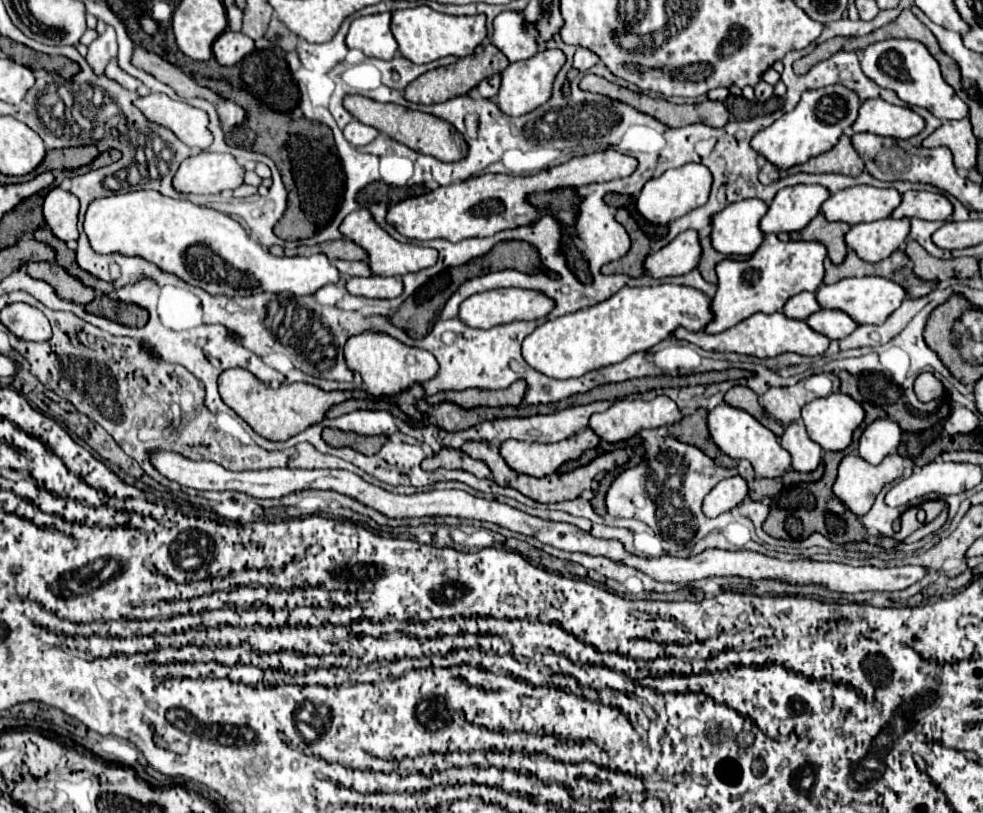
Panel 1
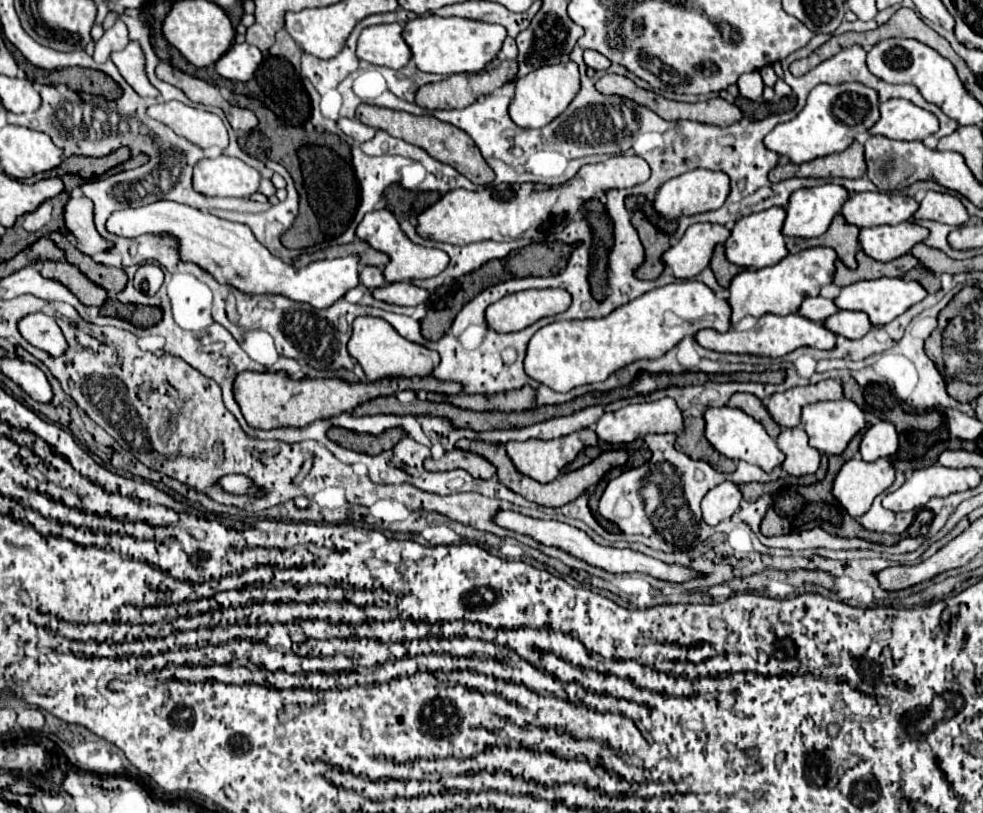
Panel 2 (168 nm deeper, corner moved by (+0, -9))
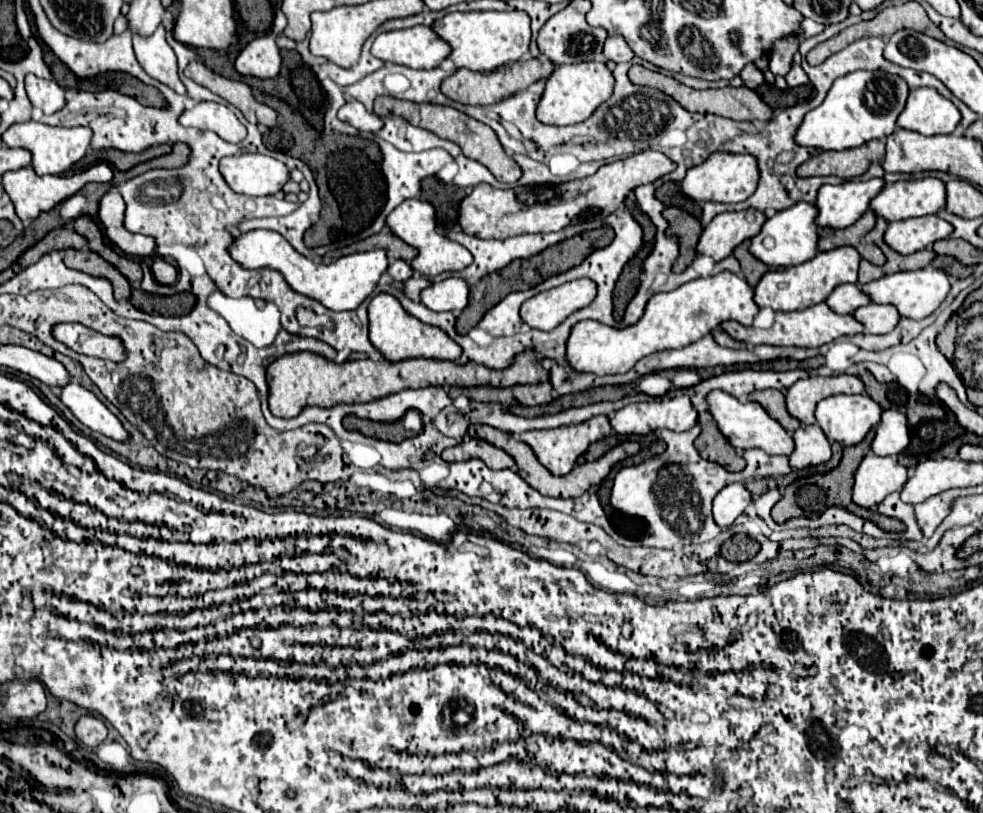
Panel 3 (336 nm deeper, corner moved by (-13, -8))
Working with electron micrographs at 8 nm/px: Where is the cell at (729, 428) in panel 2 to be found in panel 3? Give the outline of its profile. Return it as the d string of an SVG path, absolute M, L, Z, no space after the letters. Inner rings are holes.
M713 390L707 396L707 402L709 402L709 412L717 420L721 434L729 440L729 444L735 450L759 448L771 456L775 456L775 454L791 456L793 454L795 446L793 446L791 434L777 420L773 420L757 402L739 402L737 398L733 398L731 394L725 394L721 390Z

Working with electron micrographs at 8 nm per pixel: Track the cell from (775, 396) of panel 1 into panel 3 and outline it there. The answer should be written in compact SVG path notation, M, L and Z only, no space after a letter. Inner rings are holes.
M811 376L797 380L785 394L787 410L801 424L815 424L815 406L835 394L863 394L863 382L857 376Z

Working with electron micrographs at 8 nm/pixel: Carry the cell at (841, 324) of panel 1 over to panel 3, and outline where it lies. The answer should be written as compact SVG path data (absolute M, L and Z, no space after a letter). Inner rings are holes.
M867 304L867 306L861 306L859 310L855 310L855 320L861 322L865 326L865 330L869 334L887 334L891 332L897 322L899 322L899 312L895 306L891 304Z

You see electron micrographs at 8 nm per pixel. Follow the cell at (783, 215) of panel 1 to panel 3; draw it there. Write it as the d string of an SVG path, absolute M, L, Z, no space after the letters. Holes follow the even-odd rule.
M847 180L839 186L821 186L815 206L819 210L815 224L819 228L841 230L857 222L869 208L871 198L883 188L883 180Z

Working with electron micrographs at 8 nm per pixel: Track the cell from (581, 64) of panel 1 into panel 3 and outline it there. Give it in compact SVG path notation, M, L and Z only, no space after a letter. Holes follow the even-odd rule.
M619 36L615 38L607 38L605 46L603 46L603 54L607 60L615 62L615 64L621 64L621 62L629 62L633 58L633 52L631 48L627 46L627 42Z

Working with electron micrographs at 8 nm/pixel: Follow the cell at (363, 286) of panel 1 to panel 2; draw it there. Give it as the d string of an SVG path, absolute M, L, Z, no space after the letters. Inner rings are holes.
M388 283L384 287L378 287L372 291L372 295L380 301L394 303L394 305L418 305L426 303L430 297L430 291L416 287L412 283Z

